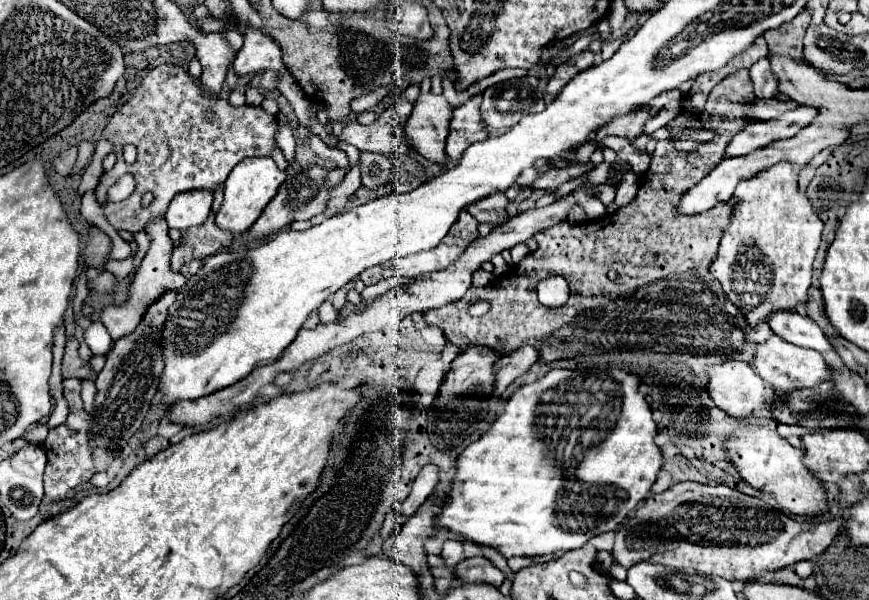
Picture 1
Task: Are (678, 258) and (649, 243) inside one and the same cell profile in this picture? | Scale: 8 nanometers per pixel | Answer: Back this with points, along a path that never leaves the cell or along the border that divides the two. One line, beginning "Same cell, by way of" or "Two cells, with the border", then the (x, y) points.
Same cell, by way of (680, 248)

